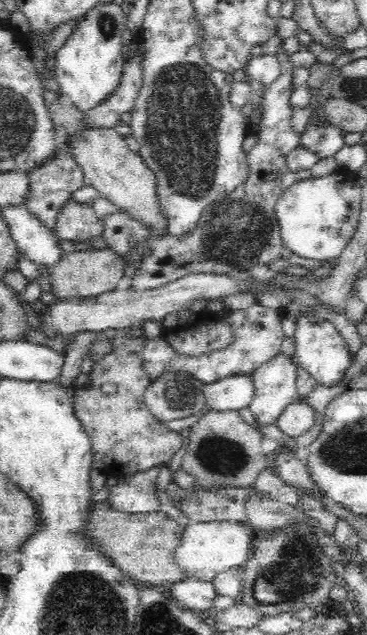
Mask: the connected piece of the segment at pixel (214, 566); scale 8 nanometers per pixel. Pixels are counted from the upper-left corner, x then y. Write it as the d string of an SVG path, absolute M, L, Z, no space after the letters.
M215 520L189 523L181 547L175 551L178 563L191 572L192 577L211 580L220 571L243 568L253 550L254 530L249 521Z

